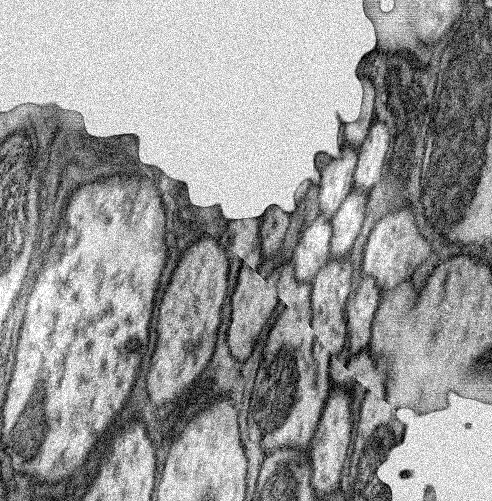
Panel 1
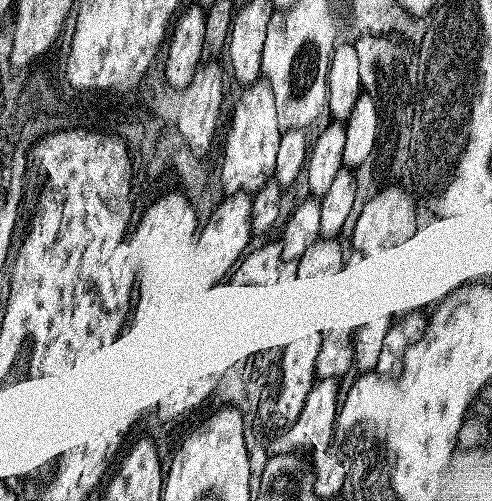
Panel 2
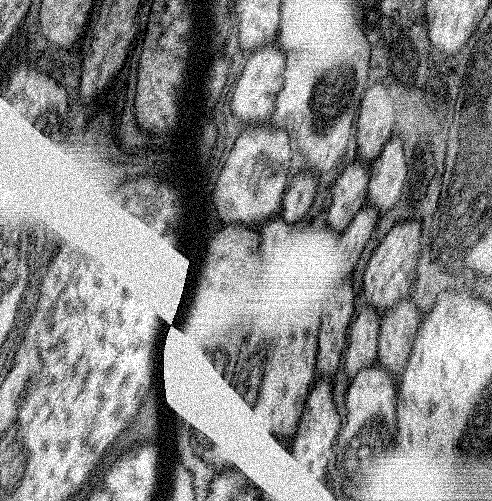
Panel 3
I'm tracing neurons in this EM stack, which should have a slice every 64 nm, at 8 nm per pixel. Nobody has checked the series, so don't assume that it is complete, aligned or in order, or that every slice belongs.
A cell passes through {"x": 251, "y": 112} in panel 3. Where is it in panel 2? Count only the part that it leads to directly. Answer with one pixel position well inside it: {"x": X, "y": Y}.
{"x": 252, "y": 21}

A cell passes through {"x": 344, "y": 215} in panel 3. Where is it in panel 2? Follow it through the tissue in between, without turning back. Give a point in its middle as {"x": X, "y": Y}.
{"x": 326, "y": 161}

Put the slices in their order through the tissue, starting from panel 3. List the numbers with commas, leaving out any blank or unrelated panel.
3, 1, 2

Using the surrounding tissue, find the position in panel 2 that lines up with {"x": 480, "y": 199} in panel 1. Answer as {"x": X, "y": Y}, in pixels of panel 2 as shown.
{"x": 469, "y": 180}

